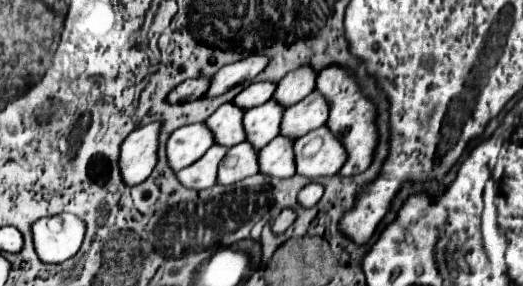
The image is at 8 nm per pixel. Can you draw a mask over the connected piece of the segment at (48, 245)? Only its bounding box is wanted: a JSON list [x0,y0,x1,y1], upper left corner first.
[32,213,86,263]

